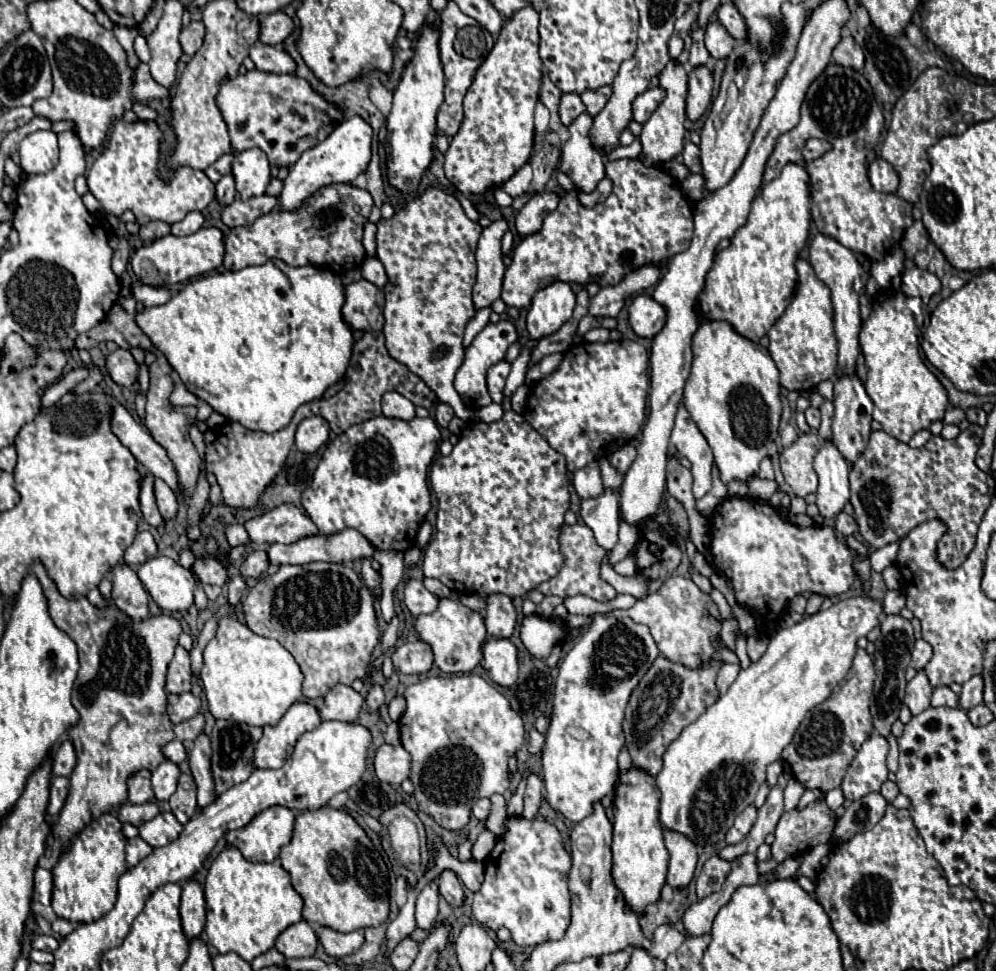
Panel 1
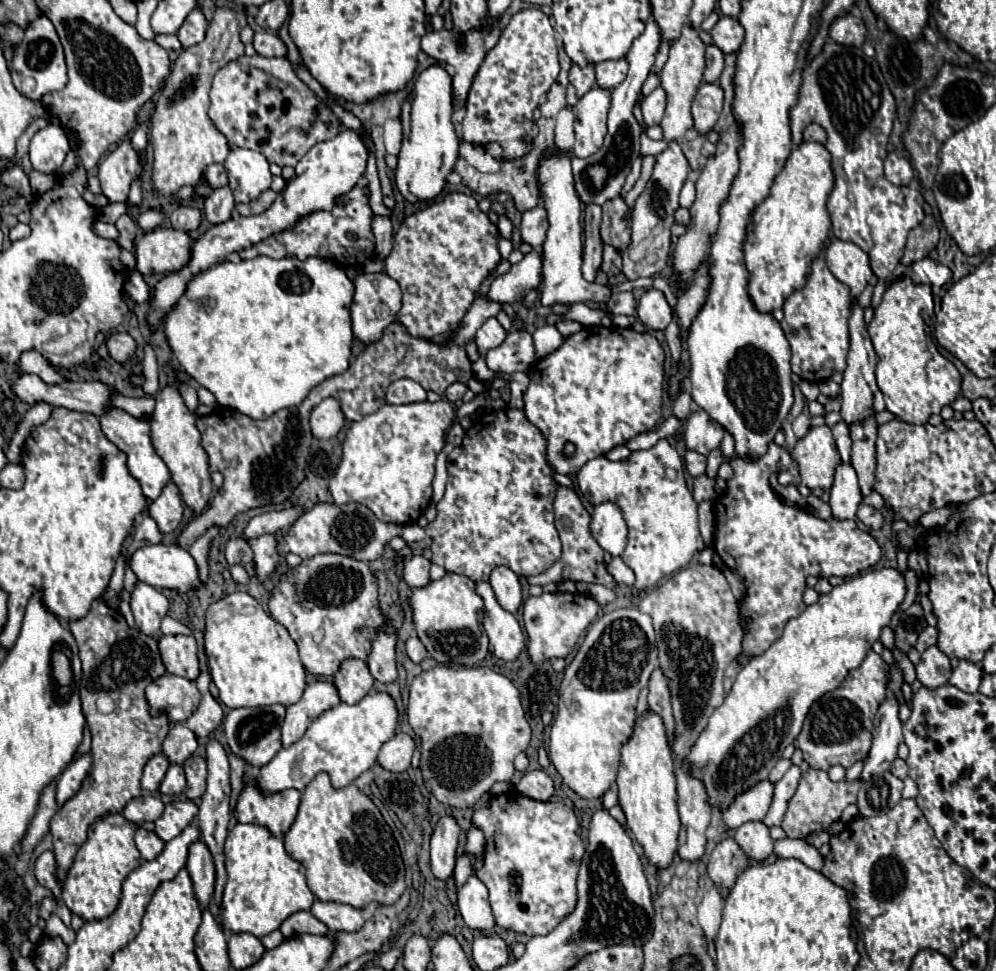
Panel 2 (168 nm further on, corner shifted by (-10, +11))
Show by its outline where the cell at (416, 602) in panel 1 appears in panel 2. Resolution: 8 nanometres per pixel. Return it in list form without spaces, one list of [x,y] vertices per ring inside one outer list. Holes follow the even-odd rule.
[[[408,555],[404,559],[404,581],[410,587],[422,587],[430,583],[430,561],[424,559],[422,555]]]

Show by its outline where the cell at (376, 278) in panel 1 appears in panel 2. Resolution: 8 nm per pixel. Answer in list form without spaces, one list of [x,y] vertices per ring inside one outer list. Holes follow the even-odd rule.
[[[374,215],[372,231],[374,231],[374,237],[376,237],[376,253],[378,253],[378,257],[386,259],[390,249],[392,249],[392,223],[390,223],[390,217]]]

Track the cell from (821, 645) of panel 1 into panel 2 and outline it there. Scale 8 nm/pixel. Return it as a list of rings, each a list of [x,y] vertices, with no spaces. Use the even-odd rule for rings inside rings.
[[[892,567],[874,569],[846,579],[830,593],[820,595],[820,599],[814,605],[808,605],[798,617],[792,617],[786,623],[782,637],[766,653],[750,659],[744,665],[732,685],[732,691],[712,713],[708,727],[700,733],[688,755],[694,777],[702,779],[710,793],[710,805],[726,809],[726,805],[734,801],[734,793],[742,793],[742,789],[748,789],[750,785],[756,785],[760,779],[768,777],[770,769],[782,757],[782,749],[786,749],[786,745],[798,737],[810,705],[830,689],[836,689],[844,677],[862,663],[872,643],[878,641],[882,627],[890,625],[890,619],[904,601],[904,595],[904,577]]]

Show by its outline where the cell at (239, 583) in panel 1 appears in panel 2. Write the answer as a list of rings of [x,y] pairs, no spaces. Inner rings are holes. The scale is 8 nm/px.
[[[236,591],[218,601],[214,601],[206,609],[206,629],[204,629],[204,649],[208,657],[208,667],[212,681],[220,689],[220,699],[226,707],[258,707],[258,705],[292,705],[296,703],[306,687],[306,669],[300,663],[298,647],[290,639],[286,627],[276,623],[262,605],[250,597],[248,593]]]

